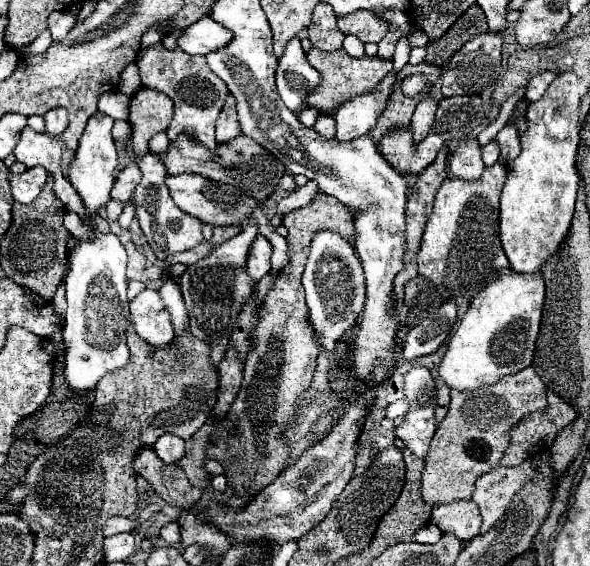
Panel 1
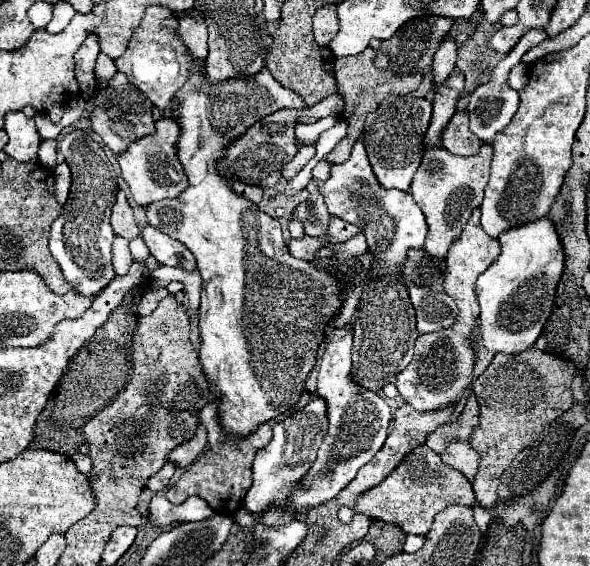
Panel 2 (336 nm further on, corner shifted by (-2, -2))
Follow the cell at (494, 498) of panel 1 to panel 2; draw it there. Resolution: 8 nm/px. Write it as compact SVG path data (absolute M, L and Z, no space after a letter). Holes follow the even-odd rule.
M455 441L449 443L449 447L439 455L443 463L459 469L469 481L475 477L477 467L479 467L479 455L471 449L467 441Z

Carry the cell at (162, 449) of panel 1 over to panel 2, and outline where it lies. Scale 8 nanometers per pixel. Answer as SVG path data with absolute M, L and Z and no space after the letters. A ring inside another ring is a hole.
M165 463L163 469L157 471L157 473L147 481L147 489L151 489L153 493L159 493L159 491L167 489L173 473L175 473L175 465L173 465L173 463Z

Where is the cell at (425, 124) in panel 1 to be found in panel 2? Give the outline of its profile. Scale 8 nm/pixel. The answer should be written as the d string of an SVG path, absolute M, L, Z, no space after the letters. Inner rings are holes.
M451 37L441 39L435 57L433 57L433 81L439 85L443 83L455 69L455 59L457 59L457 45Z

